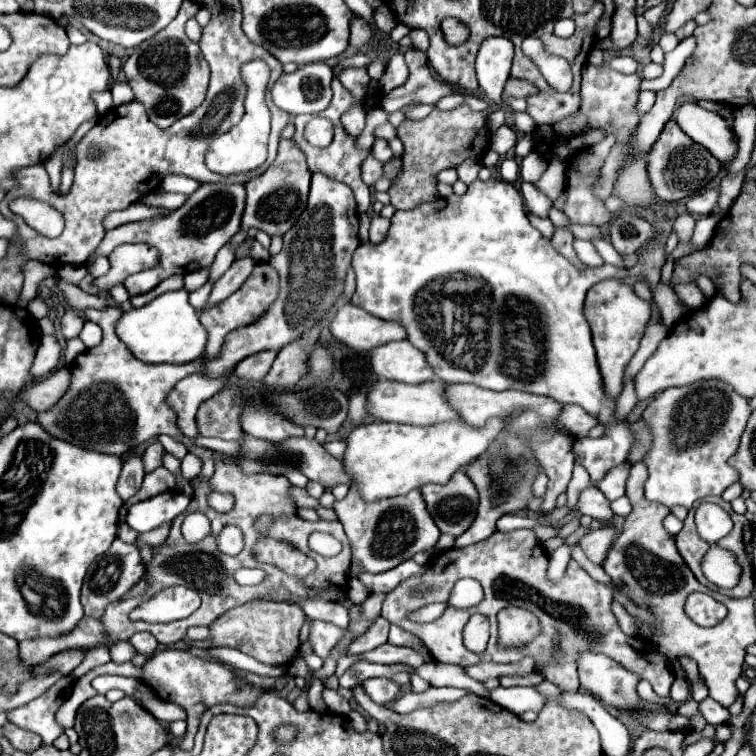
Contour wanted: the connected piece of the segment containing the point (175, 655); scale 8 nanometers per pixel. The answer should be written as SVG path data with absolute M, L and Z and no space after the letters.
M164 649L164 651L156 651L142 667L140 665L134 665L132 661L126 661L126 663L114 663L114 661L110 661L106 665L100 665L100 667L92 669L82 679L78 679L74 683L72 695L68 697L68 701L56 713L56 721L58 721L58 725L62 729L74 727L76 709L86 699L90 699L96 693L92 689L92 685L90 685L90 681L96 675L124 675L124 677L142 679L148 687L152 687L152 691L158 695L158 699L180 705L186 711L186 715L188 715L188 731L186 731L184 741L180 743L180 747L186 749L186 751L190 751L194 747L194 735L196 735L196 729L200 725L200 717L202 717L202 713L206 709L210 709L212 705L220 705L220 703L232 703L236 707L250 707L250 705L256 705L258 697L266 691L266 689L262 689L258 685L252 685L252 683L250 685L240 685L236 681L238 679L236 671L232 667L228 667L226 663L222 663L222 661L208 661L208 659L196 657L190 651L182 651L182 649Z

